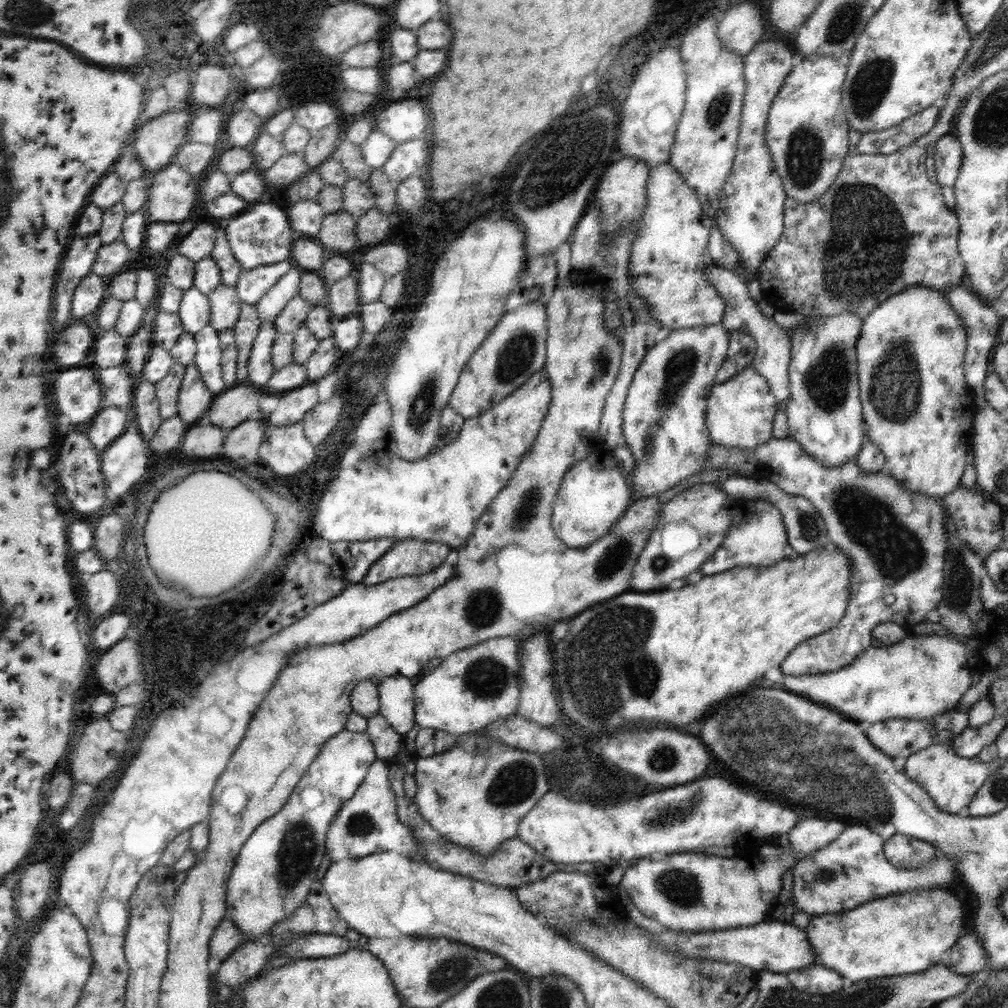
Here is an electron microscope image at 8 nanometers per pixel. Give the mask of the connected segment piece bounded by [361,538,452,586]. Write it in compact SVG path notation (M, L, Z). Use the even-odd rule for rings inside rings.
M395 540L394 546L374 562L361 582L375 586L393 578L430 573L445 563L450 552L452 547L441 542Z

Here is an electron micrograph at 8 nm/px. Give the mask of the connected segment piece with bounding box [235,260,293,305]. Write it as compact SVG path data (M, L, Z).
M290 260L275 262L253 269L243 269L235 289L241 302L255 305L274 286L281 276L284 276L293 265Z

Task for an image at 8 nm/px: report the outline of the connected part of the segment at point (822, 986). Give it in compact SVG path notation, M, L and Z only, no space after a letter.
M819 963L786 973L791 986L802 993L830 994L842 989L843 977Z

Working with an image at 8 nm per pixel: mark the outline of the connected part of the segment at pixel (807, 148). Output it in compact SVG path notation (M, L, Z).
M809 56L793 67L768 110L764 140L768 146L776 172L780 175L784 192L798 202L817 201L836 180L849 154L849 124L844 113L842 88L848 66L833 56Z

